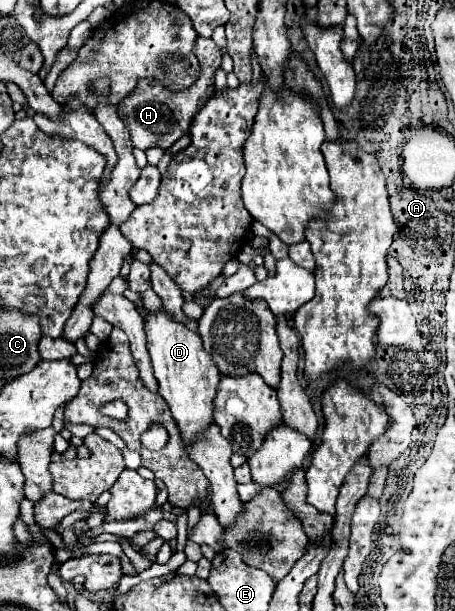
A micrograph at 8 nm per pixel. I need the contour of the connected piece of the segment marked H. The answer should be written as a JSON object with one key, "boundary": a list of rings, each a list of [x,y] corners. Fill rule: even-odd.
{"boundary":[[[198,37],[196,39],[196,55],[200,59],[202,73],[190,89],[180,91],[180,93],[172,93],[172,91],[166,91],[164,87],[160,87],[154,81],[140,81],[134,95],[120,101],[120,105],[118,105],[120,107],[120,117],[126,121],[126,127],[130,131],[134,147],[138,147],[138,149],[148,149],[148,147],[168,149],[182,135],[186,135],[186,131],[190,129],[194,113],[200,111],[200,105],[204,101],[208,101],[208,97],[212,97],[212,93],[214,93],[214,73],[222,65],[222,49],[212,39]]]}

